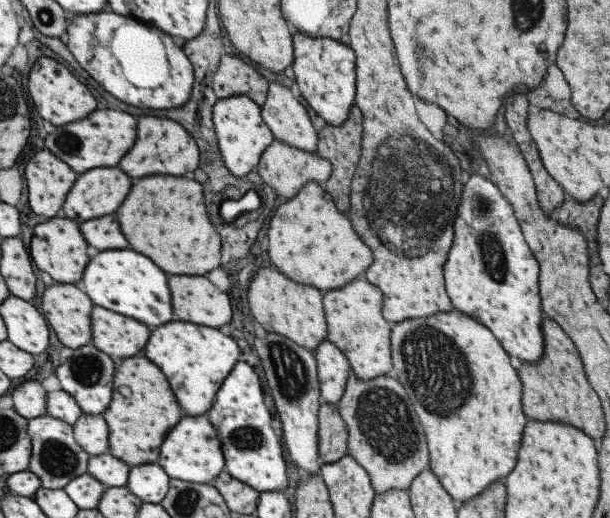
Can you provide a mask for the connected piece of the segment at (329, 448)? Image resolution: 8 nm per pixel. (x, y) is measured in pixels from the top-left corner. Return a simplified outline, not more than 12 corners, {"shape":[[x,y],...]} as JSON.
{"shape":[[320,401],[318,457],[347,454],[347,428],[337,406]]}

